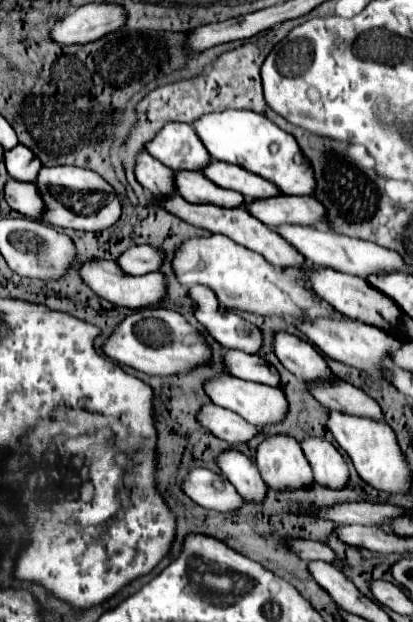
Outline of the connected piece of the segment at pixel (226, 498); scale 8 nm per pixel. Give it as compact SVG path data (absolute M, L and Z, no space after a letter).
M195 468L189 472L185 484L185 494L203 508L217 510L217 512L233 512L243 506L243 498L235 492L233 484L225 480L225 476L215 474L205 468Z

